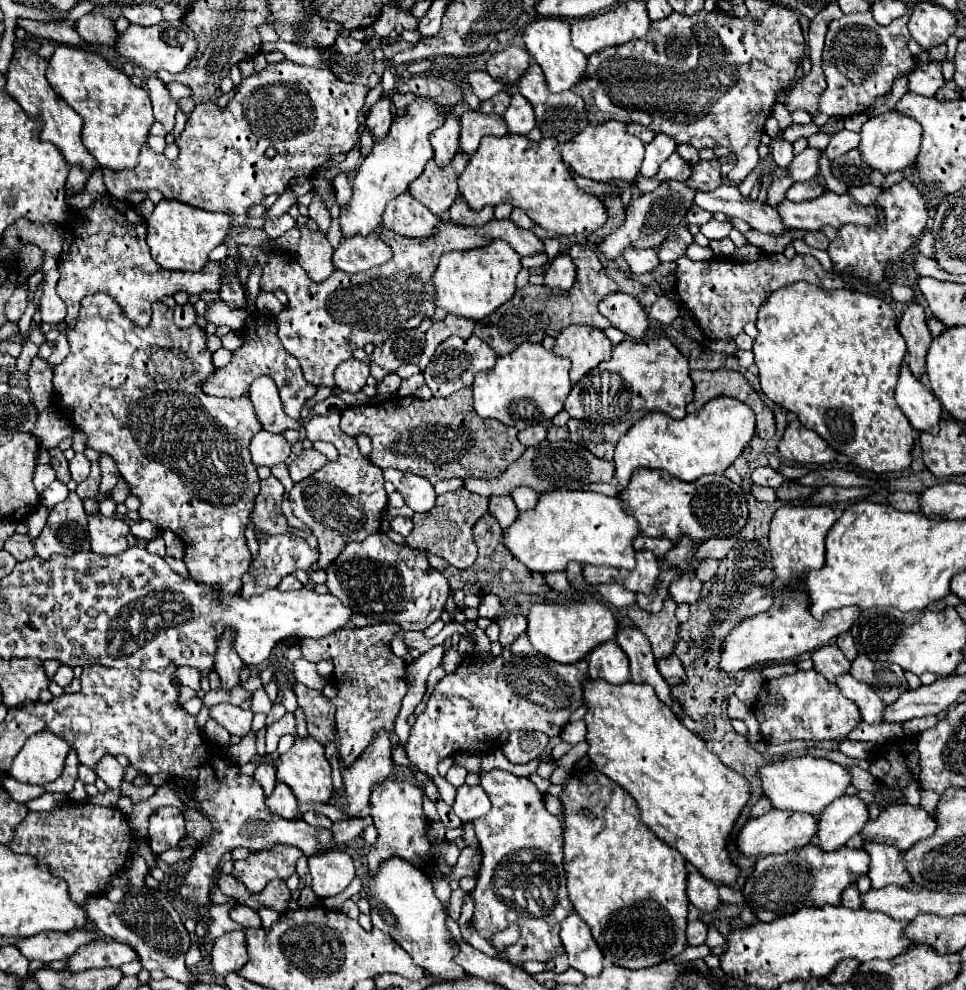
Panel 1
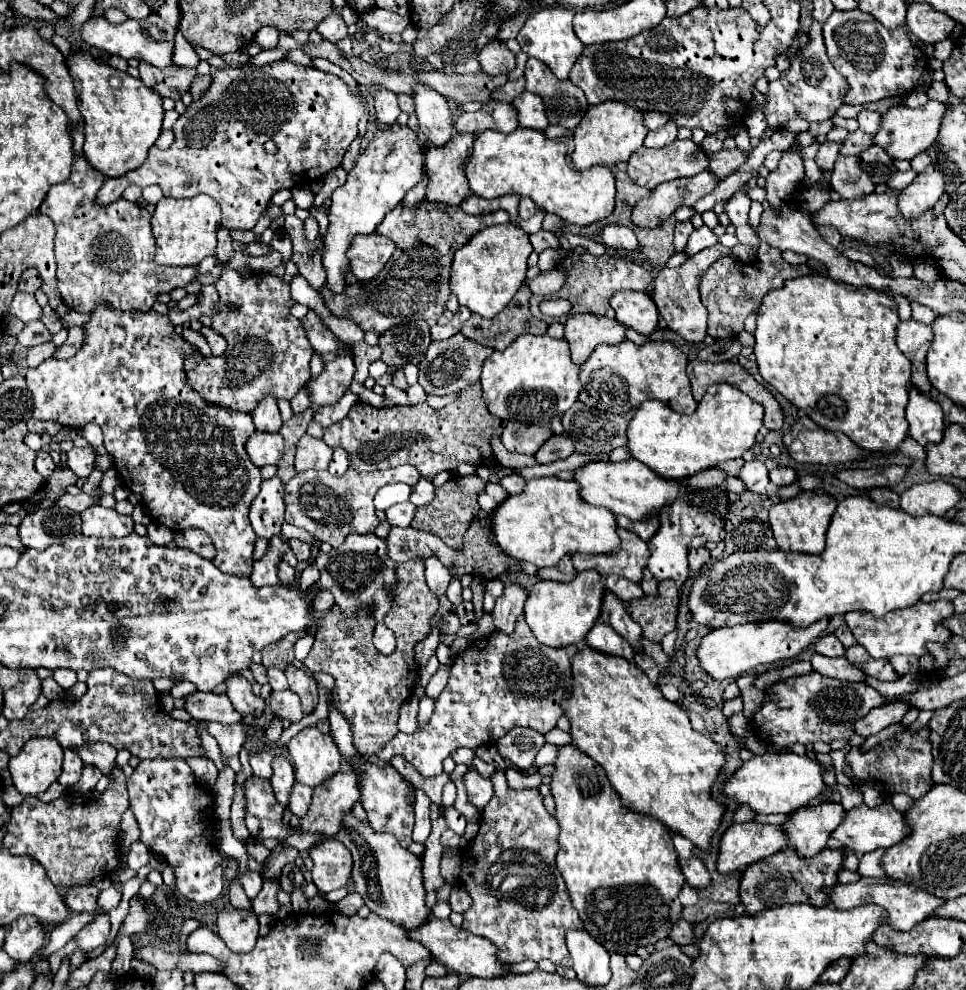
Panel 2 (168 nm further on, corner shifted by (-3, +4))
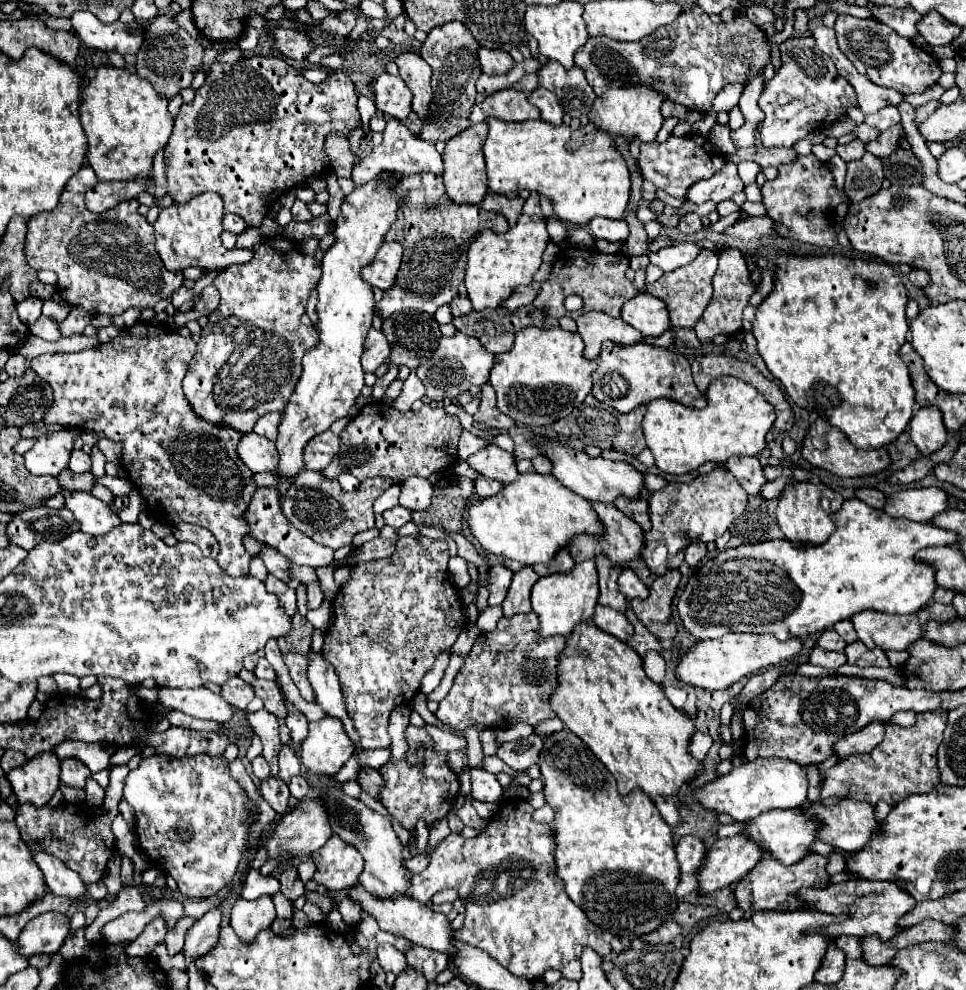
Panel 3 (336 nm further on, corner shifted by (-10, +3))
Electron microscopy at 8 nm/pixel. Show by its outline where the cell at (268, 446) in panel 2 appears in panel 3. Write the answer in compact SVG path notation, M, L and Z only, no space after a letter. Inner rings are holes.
M254 432L244 434L240 438L236 452L252 472L270 472L274 470L274 462L278 462L278 452L274 450L274 442Z

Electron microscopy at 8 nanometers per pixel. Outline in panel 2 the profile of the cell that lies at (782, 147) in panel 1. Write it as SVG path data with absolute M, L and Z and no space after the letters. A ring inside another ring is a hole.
M795 149L783 151L779 167L767 177L767 201L779 209L791 201L791 191L803 181L803 159Z

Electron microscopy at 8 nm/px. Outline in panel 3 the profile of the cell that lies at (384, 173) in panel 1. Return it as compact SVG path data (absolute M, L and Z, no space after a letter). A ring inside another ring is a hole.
M386 174L382 184L372 180L360 188L354 188L354 192L348 194L346 202L342 204L342 212L334 224L336 242L322 258L322 278L316 286L318 344L302 358L302 376L286 404L286 410L282 412L282 422L278 426L276 476L296 476L304 468L302 450L306 442L328 430L332 422L344 418L364 388L360 356L366 334L372 328L374 294L372 286L362 282L360 270L374 260L380 244L384 242L384 234L394 222L394 214L398 210L394 182L394 174Z

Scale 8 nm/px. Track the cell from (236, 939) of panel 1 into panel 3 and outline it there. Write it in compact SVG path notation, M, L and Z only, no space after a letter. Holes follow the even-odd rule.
M264 894L250 902L238 898L232 906L230 926L244 942L252 942L260 930L270 928L274 918L276 918L276 910L272 896Z

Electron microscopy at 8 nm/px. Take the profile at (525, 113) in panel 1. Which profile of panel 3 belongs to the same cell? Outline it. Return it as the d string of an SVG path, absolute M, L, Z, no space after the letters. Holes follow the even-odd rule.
M538 86L534 92L528 94L528 98L530 98L530 102L534 102L534 106L540 108L542 120L546 120L550 124L556 124L556 126L562 124L564 110L562 110L562 106L560 106L560 102L558 102L558 98L556 98L554 92Z

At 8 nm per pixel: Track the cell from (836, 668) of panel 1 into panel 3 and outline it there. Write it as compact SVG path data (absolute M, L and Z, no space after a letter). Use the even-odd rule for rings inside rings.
M824 630L824 632L820 634L820 638L816 640L816 644L818 644L822 650L834 650L834 652L840 652L840 650L846 646L846 642L842 642L842 638L840 638L834 630Z

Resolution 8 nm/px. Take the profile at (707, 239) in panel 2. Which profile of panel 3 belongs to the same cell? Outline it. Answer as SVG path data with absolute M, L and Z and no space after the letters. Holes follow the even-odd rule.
M678 242L674 246L668 246L668 248L662 248L658 252L652 252L648 254L650 262L656 264L658 268L662 268L662 272L672 272L680 266L686 266L690 264L700 252L700 246L694 244L694 242Z

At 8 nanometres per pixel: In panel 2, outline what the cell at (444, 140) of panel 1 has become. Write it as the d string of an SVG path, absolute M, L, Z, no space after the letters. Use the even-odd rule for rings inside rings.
M417 85L413 99L419 127L427 135L427 141L433 147L443 147L453 137L455 109L443 95L427 85Z

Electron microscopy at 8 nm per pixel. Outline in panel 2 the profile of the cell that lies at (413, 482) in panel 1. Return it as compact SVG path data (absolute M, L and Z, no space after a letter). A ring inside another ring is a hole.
M419 479L419 483L415 485L415 489L411 489L411 503L415 507L423 507L423 505L429 505L435 497L435 487L431 481L427 479Z

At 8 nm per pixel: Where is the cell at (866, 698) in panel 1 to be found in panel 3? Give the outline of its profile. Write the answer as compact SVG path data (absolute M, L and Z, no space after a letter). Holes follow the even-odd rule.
M814 646L810 650L810 664L834 670L834 668L840 668L842 664L846 664L846 656L842 652L826 652L826 650Z

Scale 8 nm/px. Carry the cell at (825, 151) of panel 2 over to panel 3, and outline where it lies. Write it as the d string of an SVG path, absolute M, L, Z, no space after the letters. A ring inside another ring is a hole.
M852 140L852 142L848 142L848 144L838 144L838 148L836 148L836 154L838 154L842 160L846 160L846 162L862 158L864 152L866 152L866 144L860 142L860 140Z

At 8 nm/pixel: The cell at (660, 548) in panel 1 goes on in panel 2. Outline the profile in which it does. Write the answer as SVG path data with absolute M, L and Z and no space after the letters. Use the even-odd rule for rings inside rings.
M617 517L617 521L619 521L619 525L621 525L623 529L629 529L629 531L637 533L643 541L649 541L649 539L659 531L659 521L657 521L657 517L649 517L647 521L639 521L639 523L633 523L633 521L627 519L627 517Z

